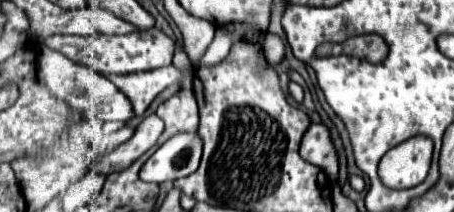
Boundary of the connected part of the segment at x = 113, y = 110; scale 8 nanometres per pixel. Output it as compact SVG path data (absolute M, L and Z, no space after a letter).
M116 97L114 101L110 101L110 105L96 105L96 111L100 109L98 115L106 117L106 121L128 121L134 117L134 111L132 111L132 105L128 101L128 97Z

